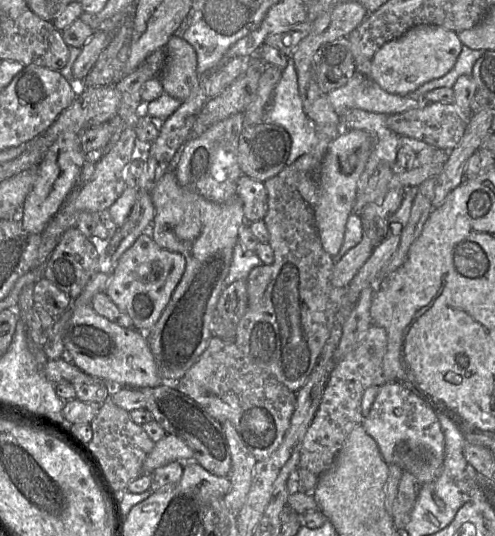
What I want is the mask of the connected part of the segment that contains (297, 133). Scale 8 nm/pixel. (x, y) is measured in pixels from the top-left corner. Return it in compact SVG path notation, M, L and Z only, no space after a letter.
M288 59L282 77L274 89L264 123L279 125L289 134L291 147L286 166L292 165L299 157L310 152L317 143L315 126L303 109L292 59Z

